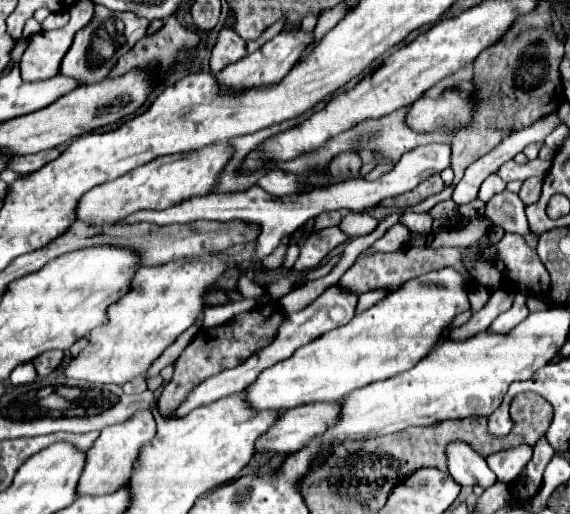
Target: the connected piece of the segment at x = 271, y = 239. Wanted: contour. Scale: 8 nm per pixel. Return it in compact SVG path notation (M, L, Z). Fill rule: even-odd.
M425 144L425 146L417 146L409 152L405 152L401 156L401 160L389 170L385 172L381 178L367 182L363 178L351 178L351 180L343 180L325 188L315 188L309 194L299 194L299 196L285 196L285 198L277 198L277 196L269 196L269 192L265 192L259 186L253 186L245 192L233 192L233 194L207 194L207 196L195 196L185 200L183 204L159 210L159 212L135 212L133 216L125 218L125 224L131 222L153 222L153 224L173 224L173 222L193 222L193 220L219 220L219 222L229 222L229 220L253 220L259 222L263 232L257 236L255 242L255 260L253 264L261 262L265 256L269 256L277 246L279 240L287 234L293 234L301 224L305 224L309 218L319 216L321 212L327 210L351 210L355 214L367 214L371 208L375 208L381 200L409 192L413 188L417 188L417 184L421 184L425 178L433 176L433 174L441 174L445 168L451 166L451 148L449 144Z

